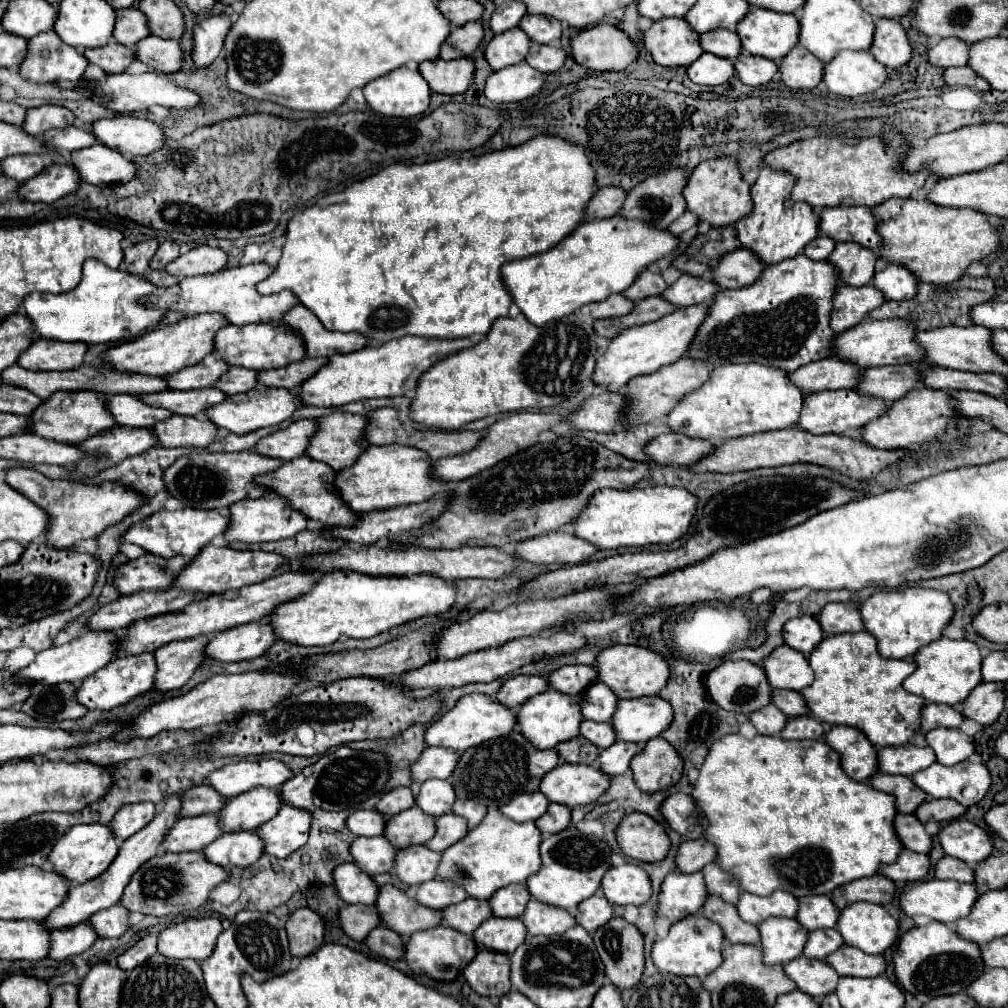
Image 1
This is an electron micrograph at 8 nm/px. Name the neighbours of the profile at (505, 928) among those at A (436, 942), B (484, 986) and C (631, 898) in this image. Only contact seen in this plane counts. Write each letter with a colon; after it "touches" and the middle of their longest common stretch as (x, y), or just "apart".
A: touches (474, 942)
B: touches (494, 950)
C: apart

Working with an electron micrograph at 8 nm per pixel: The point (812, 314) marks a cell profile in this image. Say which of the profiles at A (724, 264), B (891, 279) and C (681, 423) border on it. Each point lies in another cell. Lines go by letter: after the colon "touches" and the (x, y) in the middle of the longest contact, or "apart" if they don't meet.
A: touches (746, 286)
B: apart
C: touches (753, 362)

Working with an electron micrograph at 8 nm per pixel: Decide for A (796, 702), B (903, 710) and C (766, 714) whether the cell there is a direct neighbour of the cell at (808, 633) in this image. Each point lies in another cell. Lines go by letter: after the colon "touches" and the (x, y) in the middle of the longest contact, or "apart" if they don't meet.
A: apart
B: touches (815, 646)
C: apart

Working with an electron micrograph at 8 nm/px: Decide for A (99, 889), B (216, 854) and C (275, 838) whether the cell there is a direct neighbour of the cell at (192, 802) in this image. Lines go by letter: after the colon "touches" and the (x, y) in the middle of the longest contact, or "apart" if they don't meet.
A: touches (179, 805)
B: apart
C: apart

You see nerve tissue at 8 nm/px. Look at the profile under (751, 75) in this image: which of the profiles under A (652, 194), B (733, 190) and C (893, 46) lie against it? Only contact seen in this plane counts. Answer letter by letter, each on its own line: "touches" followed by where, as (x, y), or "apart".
A: apart
B: apart
C: apart

